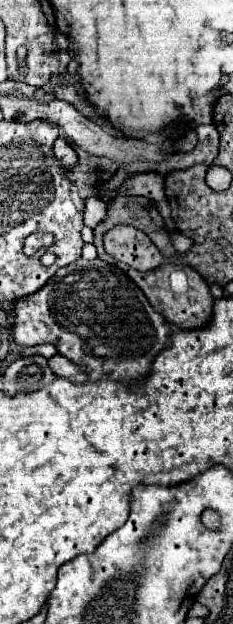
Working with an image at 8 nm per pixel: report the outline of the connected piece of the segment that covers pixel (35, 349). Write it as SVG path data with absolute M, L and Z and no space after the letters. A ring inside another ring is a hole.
M43 344L43 346L31 346L31 348L23 348L23 356L31 356L31 354L41 354L41 356L45 356L45 358L51 358L53 354L57 352L57 348L55 346L51 346L51 344Z

